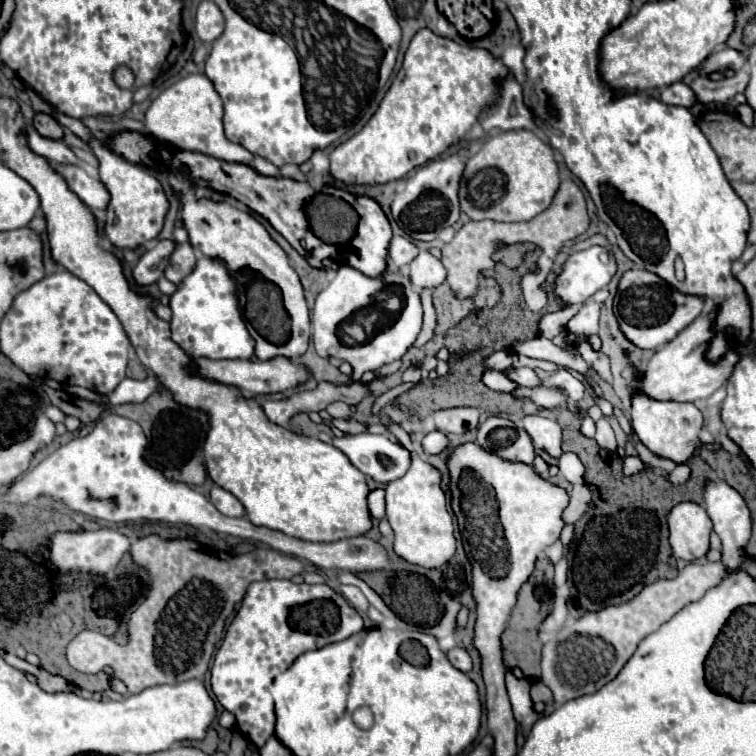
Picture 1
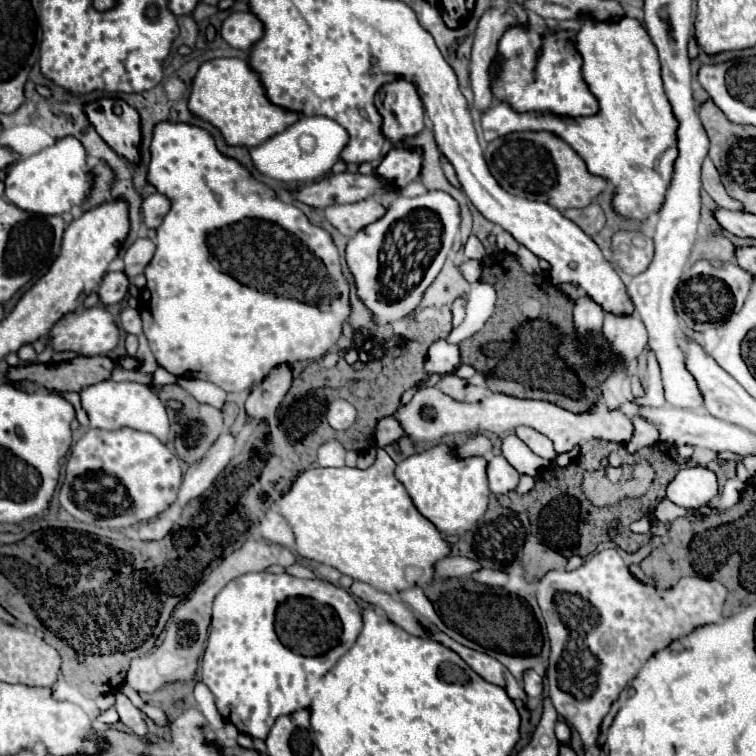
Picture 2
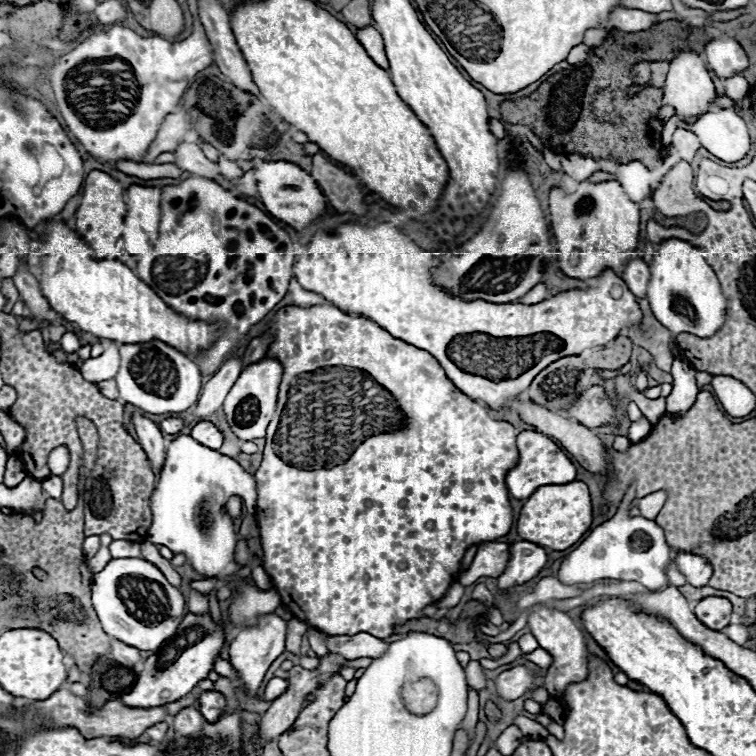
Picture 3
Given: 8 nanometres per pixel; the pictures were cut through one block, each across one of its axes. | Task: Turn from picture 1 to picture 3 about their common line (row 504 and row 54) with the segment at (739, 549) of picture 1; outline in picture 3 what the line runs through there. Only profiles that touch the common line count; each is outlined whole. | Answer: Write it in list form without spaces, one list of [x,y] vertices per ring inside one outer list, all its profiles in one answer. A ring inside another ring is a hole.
[[[734,38],[726,40],[712,40],[706,44],[706,62],[712,66],[718,78],[728,78],[740,74],[744,68],[748,68],[748,56],[744,48]]]

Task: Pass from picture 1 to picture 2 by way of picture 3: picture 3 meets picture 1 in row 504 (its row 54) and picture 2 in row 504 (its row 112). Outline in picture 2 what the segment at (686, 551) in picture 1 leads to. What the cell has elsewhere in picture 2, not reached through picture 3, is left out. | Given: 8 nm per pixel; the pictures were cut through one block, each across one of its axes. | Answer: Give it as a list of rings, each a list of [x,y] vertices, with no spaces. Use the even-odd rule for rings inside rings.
[[[690,466],[676,474],[676,478],[668,484],[666,498],[684,508],[700,508],[706,506],[712,496],[718,492],[718,478],[710,468]]]

